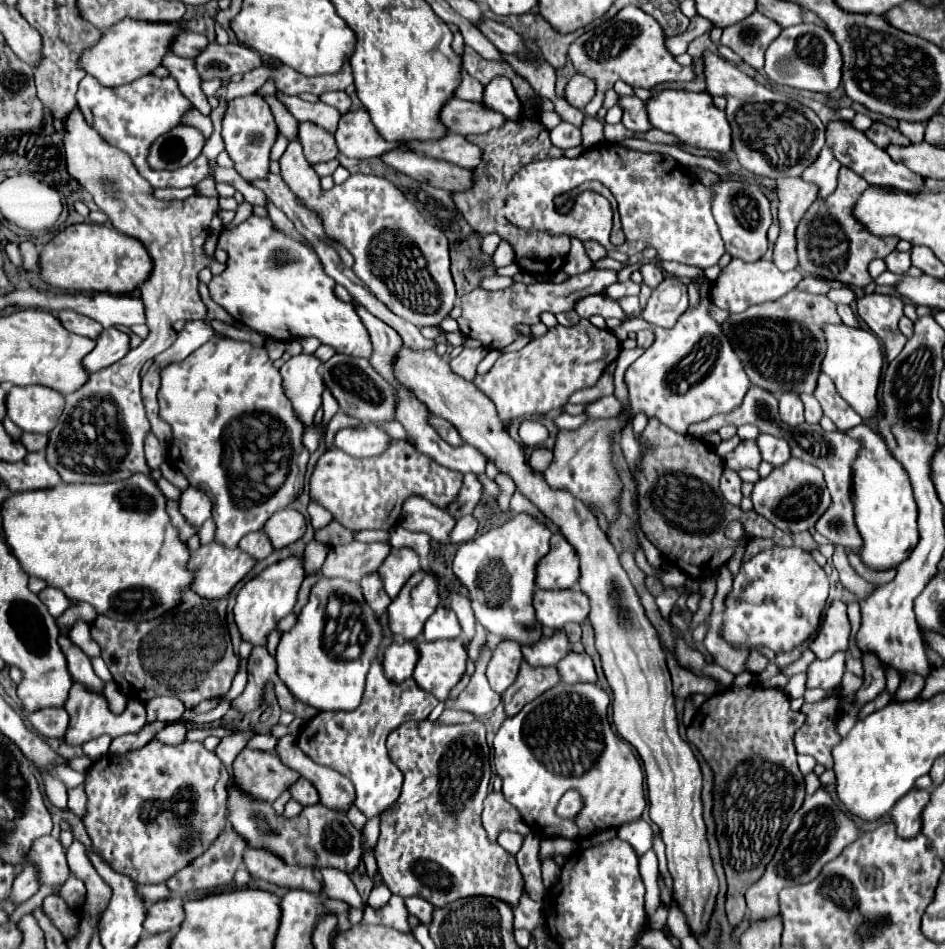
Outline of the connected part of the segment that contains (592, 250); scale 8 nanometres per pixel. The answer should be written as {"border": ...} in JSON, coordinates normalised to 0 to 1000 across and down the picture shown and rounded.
{"border":[[[631,254],[618,256],[618,262],[620,262],[620,267],[622,267],[622,271],[624,271],[626,275],[633,275],[633,273],[641,271],[641,262],[639,262],[635,256],[631,256]]]}

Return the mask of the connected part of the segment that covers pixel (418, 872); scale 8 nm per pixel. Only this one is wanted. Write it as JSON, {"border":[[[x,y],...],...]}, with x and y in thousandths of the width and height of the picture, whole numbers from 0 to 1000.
{"border":[[[455,758],[432,760],[411,774],[408,787],[415,804],[428,815],[425,838],[402,859],[402,882],[396,893],[400,918],[411,937],[425,945],[442,943],[459,956],[470,956],[497,943],[527,945],[546,956],[554,933],[546,905],[529,890],[516,888],[508,867],[510,844],[516,838],[519,825],[519,787],[514,783],[512,762],[468,764]]]}

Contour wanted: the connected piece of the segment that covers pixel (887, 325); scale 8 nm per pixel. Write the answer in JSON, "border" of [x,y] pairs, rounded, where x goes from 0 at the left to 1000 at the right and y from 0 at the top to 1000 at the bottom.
{"border":[[[919,309],[912,311],[906,319],[906,330],[910,336],[935,359],[940,380],[950,376],[959,361],[959,355],[950,347],[950,338],[957,332],[957,317],[946,311]]]}

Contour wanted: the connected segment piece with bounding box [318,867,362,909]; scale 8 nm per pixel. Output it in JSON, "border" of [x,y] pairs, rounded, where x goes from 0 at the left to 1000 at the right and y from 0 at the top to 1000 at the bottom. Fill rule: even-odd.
{"border":[[[339,914],[337,918],[339,918],[341,928],[343,928],[343,943],[345,945],[360,947],[360,949],[366,949],[372,956],[383,958],[381,941],[377,939],[375,930],[370,928],[370,924],[364,918],[353,918],[353,916],[345,916],[345,914]]]}

